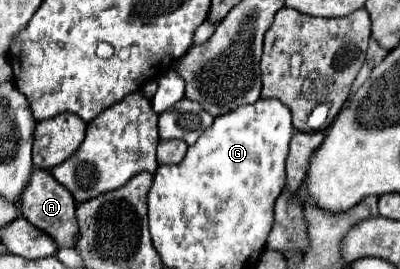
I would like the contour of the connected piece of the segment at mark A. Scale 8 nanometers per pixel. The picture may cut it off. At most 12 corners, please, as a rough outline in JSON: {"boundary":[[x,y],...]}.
{"boundary":[[33,169],[23,217],[73,247],[75,199],[51,171]]}

